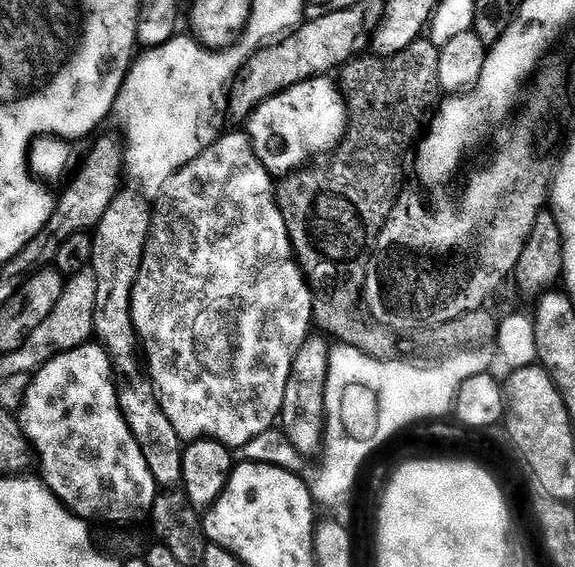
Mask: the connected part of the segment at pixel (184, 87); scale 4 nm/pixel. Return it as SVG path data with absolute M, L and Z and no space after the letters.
M188 35L171 37L166 44L139 54L138 60L124 76L114 106L115 116L120 116L120 121L124 124L122 141L126 146L124 160L129 174L133 173L138 180L145 181L148 185L159 187L179 169L186 167L199 153L204 152L206 145L201 138L201 114L209 98L209 86L224 71L224 61L219 58L218 52L207 51Z

